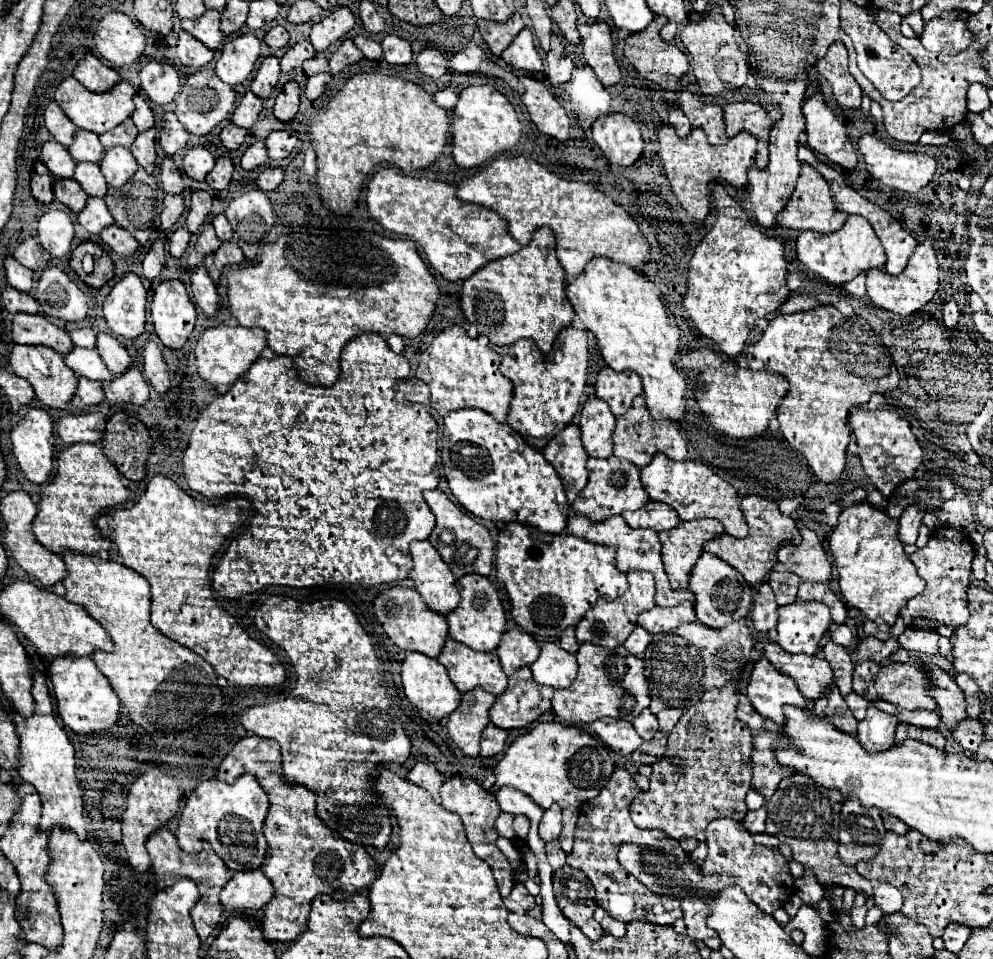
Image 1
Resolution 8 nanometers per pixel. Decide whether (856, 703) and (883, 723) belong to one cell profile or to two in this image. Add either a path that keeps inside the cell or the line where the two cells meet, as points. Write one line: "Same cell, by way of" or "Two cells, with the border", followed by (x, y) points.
Two cells, with the border (858, 722), (865, 719), (866, 712), (870, 704)

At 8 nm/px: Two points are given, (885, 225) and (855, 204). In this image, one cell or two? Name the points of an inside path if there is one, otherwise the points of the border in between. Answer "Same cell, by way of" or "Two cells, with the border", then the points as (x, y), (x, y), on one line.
Same cell, by way of (884, 221)

